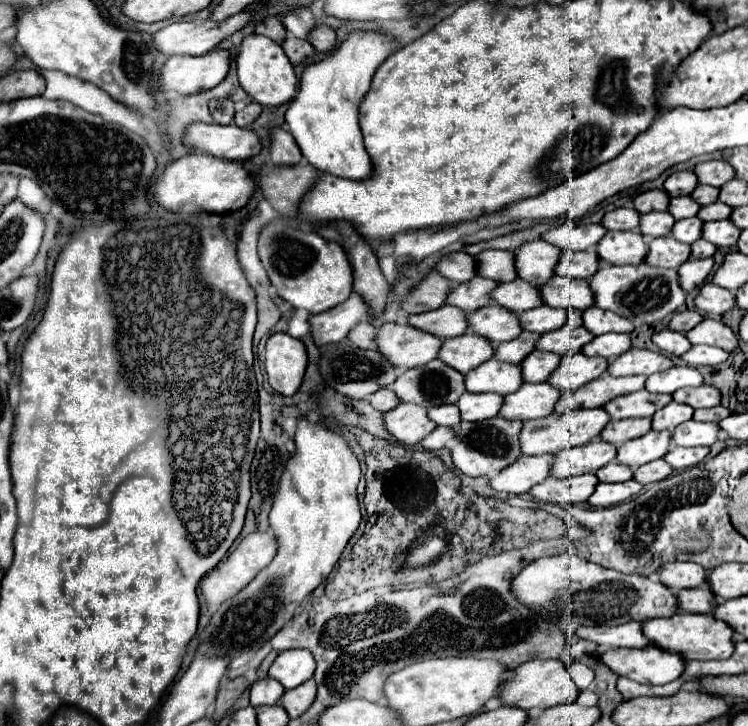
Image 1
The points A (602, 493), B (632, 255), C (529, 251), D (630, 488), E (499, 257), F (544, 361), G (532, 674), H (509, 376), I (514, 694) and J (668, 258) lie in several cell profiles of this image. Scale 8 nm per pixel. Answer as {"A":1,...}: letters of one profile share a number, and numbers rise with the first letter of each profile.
{"A":1,"B":2,"C":3,"D":1,"E":4,"F":5,"G":6,"H":7,"I":6,"J":8}

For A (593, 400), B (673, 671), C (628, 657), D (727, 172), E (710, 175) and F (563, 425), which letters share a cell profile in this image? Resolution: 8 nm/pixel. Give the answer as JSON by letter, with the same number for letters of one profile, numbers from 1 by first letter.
{"A":1,"B":2,"C":2,"D":3,"E":3,"F":4}

